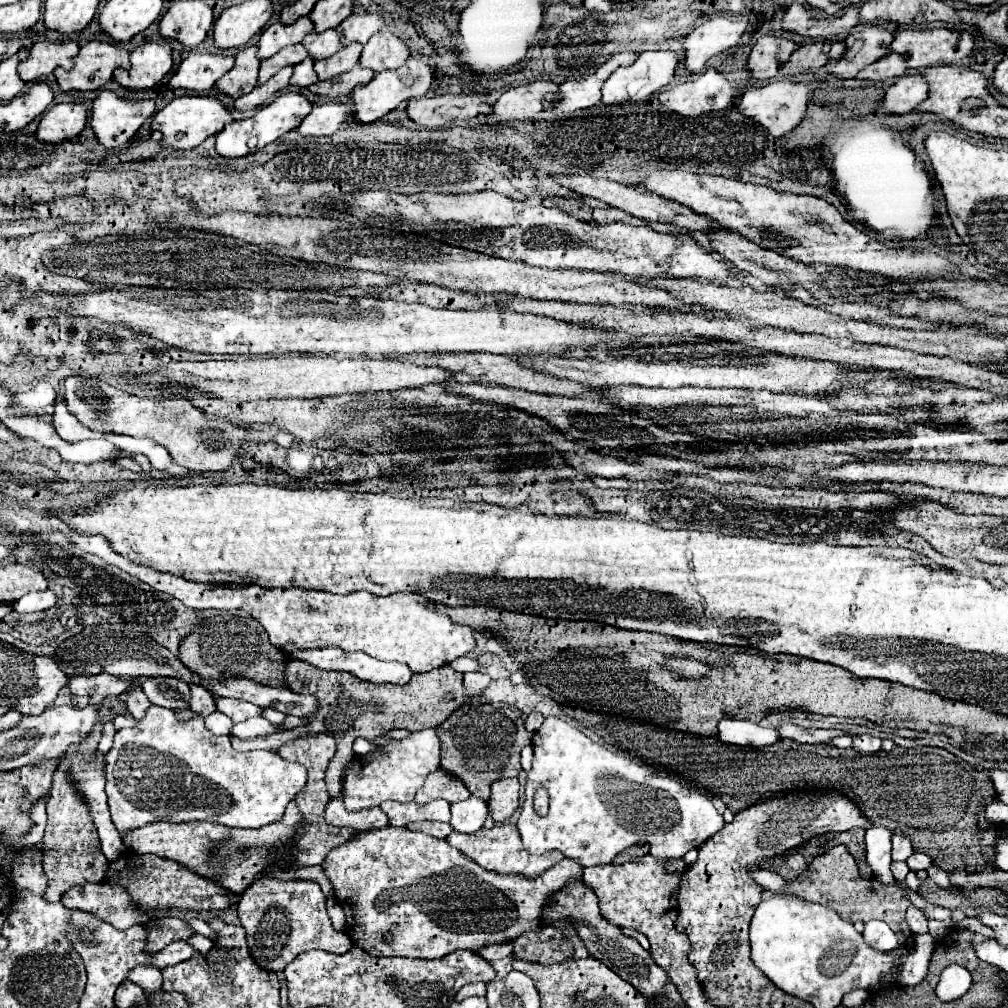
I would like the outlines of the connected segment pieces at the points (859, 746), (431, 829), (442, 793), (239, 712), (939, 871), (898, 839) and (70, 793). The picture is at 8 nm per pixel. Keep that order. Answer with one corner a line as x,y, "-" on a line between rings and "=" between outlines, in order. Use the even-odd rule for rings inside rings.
855,736
853,738
853,748
857,752
863,752
863,754
875,754
881,750
881,738
875,738
875,736
=
415,822
415,824
409,824
407,828
413,832
429,834
429,836
439,838
439,840
445,840
453,832
451,824
443,824
443,822
=
437,768
435,772
431,772
427,776
425,786
419,788
415,802
425,804
425,802
431,802
431,800
443,798
449,804
453,804
453,802
459,802
459,800
467,800
469,796
471,796
471,792
465,788
465,784
457,776
453,776
451,772
447,772
443,768
=
220,697
216,701
216,708
219,712
223,712
225,716
229,716
233,722
241,722
247,720
249,716
259,716
259,706
253,706
249,702
241,702
235,698
=
931,866
931,868
927,868
927,874
929,874
929,880
931,880
931,882
935,882
935,884
939,884
939,886
943,886
943,888
951,888
949,874
947,874
943,868
=
893,834
893,850
891,850
891,856
893,860
907,860
911,854
913,854
913,848
911,848
911,840
903,834
=
61,760
59,770
53,774
53,788
49,792
49,802
47,802
47,828
45,828
45,838
41,842
45,854
43,854
43,868
49,878
47,886
47,900
49,902
59,902
63,892
73,888
75,884
85,884
85,882
103,882
107,874
107,864
109,860
103,856
99,848
99,838
95,824
89,818
87,804
75,794
73,784
69,784
69,760

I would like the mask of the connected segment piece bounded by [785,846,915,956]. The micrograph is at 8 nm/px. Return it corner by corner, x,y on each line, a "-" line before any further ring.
835,846
827,850
825,854
819,854
813,858
809,864
807,872
803,872
795,880
787,880
787,892
791,896
799,896
809,902
823,904
831,910
835,910
839,916
847,921
854,923
862,921
866,923
871,919
883,920
891,926
891,930
899,936
899,942
903,944
901,948
895,950
895,956
903,956
909,950
913,950
915,936
911,934
907,922
905,922
905,910
909,908
909,898
907,898
907,886
905,882
895,882
895,884
883,884
879,880
863,880
855,858
847,852
845,846

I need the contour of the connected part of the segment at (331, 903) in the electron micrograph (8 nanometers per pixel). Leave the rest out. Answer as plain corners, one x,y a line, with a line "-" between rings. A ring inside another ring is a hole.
327,898
327,912
335,930
345,930
345,912
335,898

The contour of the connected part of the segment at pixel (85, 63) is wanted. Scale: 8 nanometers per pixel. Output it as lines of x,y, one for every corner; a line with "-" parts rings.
93,40
79,50
71,72
57,68
53,74
59,90
89,92
103,88
103,84
111,80
115,68
129,68
129,54
119,44

